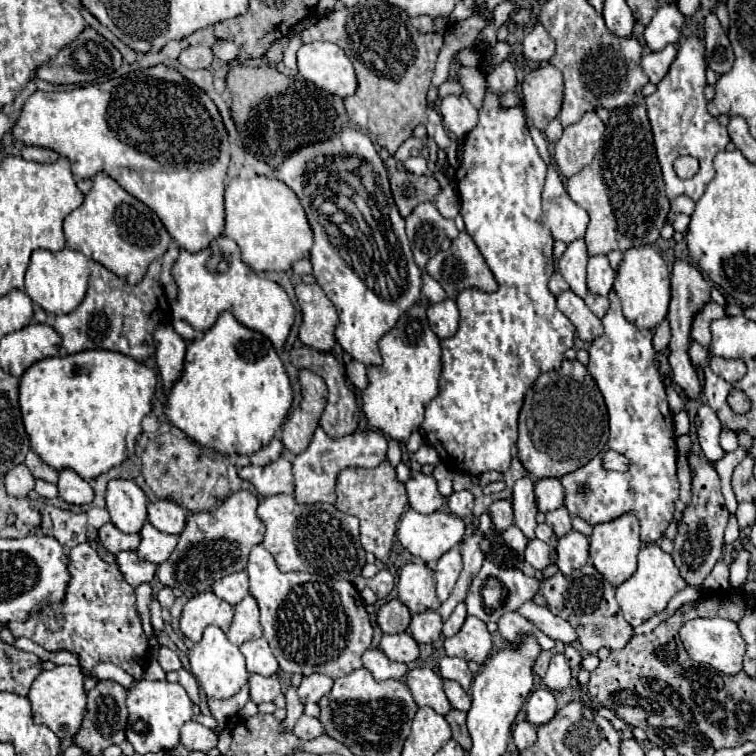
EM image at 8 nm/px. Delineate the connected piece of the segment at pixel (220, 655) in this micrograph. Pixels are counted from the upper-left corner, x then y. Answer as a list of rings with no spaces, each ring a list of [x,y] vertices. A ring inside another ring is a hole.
[[[217,626],[205,628],[201,642],[197,642],[191,648],[189,660],[191,660],[193,676],[199,680],[203,692],[209,698],[217,698],[217,700],[231,698],[233,694],[237,694],[241,690],[243,684],[247,684],[249,674],[247,674],[247,668],[245,668],[245,656],[241,654],[241,650],[235,644],[231,644],[227,640],[225,632],[221,628],[217,628]]]

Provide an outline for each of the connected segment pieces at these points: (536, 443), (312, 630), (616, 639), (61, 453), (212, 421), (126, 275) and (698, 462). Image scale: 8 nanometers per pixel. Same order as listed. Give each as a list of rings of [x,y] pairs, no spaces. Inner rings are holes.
[[[563,360],[559,370],[541,374],[527,392],[525,404],[519,412],[517,450],[525,470],[535,478],[561,478],[575,472],[605,448],[607,438],[609,420],[603,396],[579,360]],[[537,408],[547,408],[551,420],[543,420],[541,414],[535,418]]]
[[[253,546],[247,562],[247,576],[249,576],[249,592],[257,600],[261,610],[261,626],[263,638],[269,642],[279,668],[287,674],[327,674],[329,678],[345,676],[357,668],[361,668],[361,654],[371,646],[373,640],[373,626],[369,622],[365,602],[361,600],[359,592],[351,582],[345,580],[327,580],[323,576],[313,576],[309,572],[287,572],[283,574],[273,556],[261,546]]]
[[[585,564],[585,568],[573,572],[571,576],[561,576],[561,572],[557,572],[543,582],[541,594],[547,598],[549,610],[575,628],[579,644],[585,652],[597,652],[599,648],[617,650],[623,648],[633,636],[633,628],[623,618],[615,600],[615,588],[605,584],[605,578],[591,564]]]
[[[87,350],[67,358],[55,356],[35,362],[19,380],[19,408],[31,450],[55,470],[71,468],[87,482],[97,478],[133,456],[135,440],[141,434],[141,420],[151,412],[155,386],[157,376],[151,368],[119,352]]]
[[[223,312],[213,328],[203,334],[203,338],[189,344],[183,372],[167,394],[165,416],[173,426],[177,426],[201,446],[215,448],[223,454],[253,454],[273,440],[277,428],[281,428],[283,418],[291,408],[291,402],[291,382],[283,368],[283,362],[275,354],[273,344],[263,334],[249,330],[241,322],[237,322],[231,312]]]
[[[105,172],[93,176],[93,188],[85,194],[83,204],[65,218],[63,232],[71,250],[83,252],[87,258],[103,264],[129,284],[141,282],[147,266],[155,258],[161,258],[171,242],[171,236],[157,214],[125,192]]]
[[[697,454],[689,456],[689,464],[693,470],[693,500],[691,506],[685,510],[683,520],[679,522],[677,538],[675,538],[675,550],[673,550],[673,562],[679,568],[681,578],[687,582],[687,586],[701,586],[703,580],[713,570],[715,562],[721,558],[723,552],[723,532],[727,526],[729,510],[725,506],[721,484],[715,468],[699,458]]]

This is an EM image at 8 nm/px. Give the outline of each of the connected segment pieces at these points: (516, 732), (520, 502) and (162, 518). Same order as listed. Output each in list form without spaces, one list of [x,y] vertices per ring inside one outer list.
[[[517,722],[515,728],[513,728],[513,740],[515,740],[515,746],[523,752],[525,748],[533,746],[537,742],[537,730],[531,722]]]
[[[521,478],[513,486],[513,510],[515,510],[515,526],[527,536],[527,540],[535,538],[535,496],[533,496],[533,480],[531,478]]]
[[[171,500],[149,502],[147,520],[165,534],[179,534],[181,528],[185,528],[185,510]]]

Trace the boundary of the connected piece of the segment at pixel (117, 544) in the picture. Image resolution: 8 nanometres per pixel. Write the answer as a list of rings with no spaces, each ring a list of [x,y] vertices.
[[[109,522],[99,530],[99,540],[111,554],[117,554],[123,550],[137,550],[141,536],[139,534],[125,534]]]

